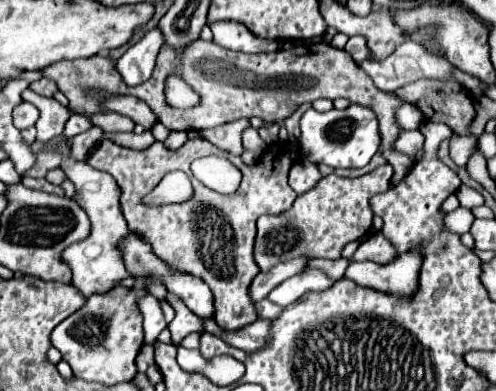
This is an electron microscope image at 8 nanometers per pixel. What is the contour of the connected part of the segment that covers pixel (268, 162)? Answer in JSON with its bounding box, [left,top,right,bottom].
[88,138,300,330]

